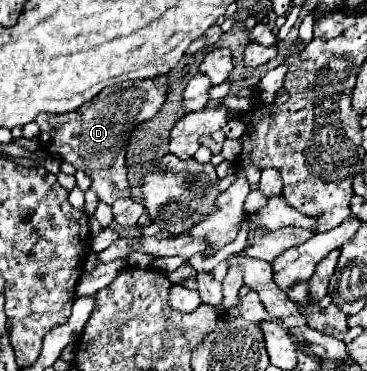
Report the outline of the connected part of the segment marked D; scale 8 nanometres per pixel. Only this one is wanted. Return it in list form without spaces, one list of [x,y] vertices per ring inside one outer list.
[[[168,76],[140,82],[122,82],[120,86],[102,90],[100,98],[94,98],[88,102],[88,106],[74,110],[74,114],[38,114],[38,142],[56,158],[70,162],[76,170],[88,172],[92,176],[92,190],[100,202],[114,204],[116,200],[130,196],[126,170],[126,146],[130,132],[160,112],[160,106],[166,102],[166,94]]]

